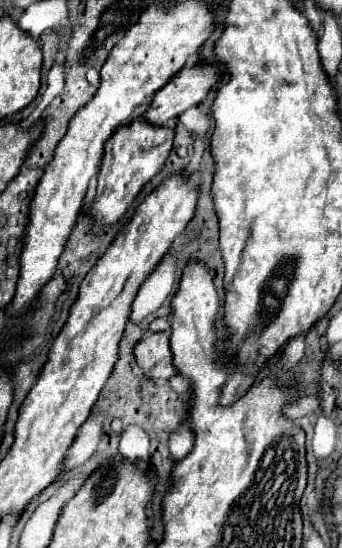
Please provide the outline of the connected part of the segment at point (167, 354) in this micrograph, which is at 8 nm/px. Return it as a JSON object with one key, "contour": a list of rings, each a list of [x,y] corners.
{"contour":[[[151,333],[143,337],[133,349],[135,361],[149,379],[171,379],[175,375],[173,357],[169,349],[169,333]]]}

